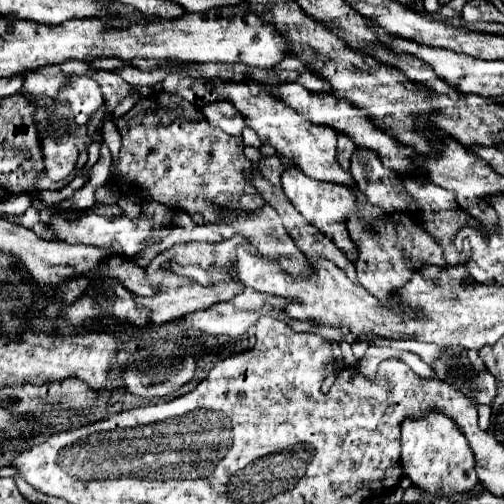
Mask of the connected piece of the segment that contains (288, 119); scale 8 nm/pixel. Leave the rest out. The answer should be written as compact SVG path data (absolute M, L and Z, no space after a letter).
M216 83L216 93L226 95L234 103L234 107L244 115L246 125L256 131L260 141L272 145L280 157L286 157L290 161L290 165L302 169L302 173L306 173L312 179L330 181L356 189L354 177L348 171L344 171L336 159L338 133L334 133L334 129L306 121L300 113L290 109L286 103L274 99L268 93L268 87L264 87L264 91L258 97L254 97L246 83Z

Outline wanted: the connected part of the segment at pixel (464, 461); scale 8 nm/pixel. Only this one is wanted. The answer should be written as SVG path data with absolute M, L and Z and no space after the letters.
M430 411L418 421L402 423L402 467L404 475L410 477L416 487L432 495L442 491L442 495L448 497L452 493L470 491L478 483L474 453L470 451L466 437L450 417L444 417L438 411Z

